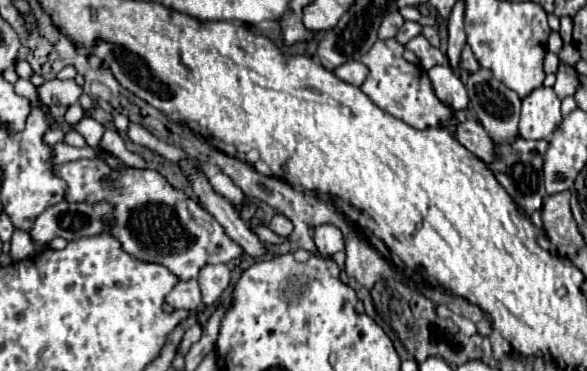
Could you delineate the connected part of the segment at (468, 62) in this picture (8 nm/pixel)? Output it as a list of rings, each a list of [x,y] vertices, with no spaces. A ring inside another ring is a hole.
[[[468,44],[462,48],[462,68],[464,68],[466,72],[480,70],[480,64],[476,62],[476,58],[474,58],[474,54],[472,54],[472,50],[470,50]]]

